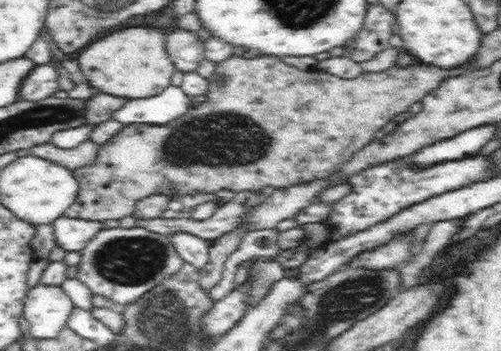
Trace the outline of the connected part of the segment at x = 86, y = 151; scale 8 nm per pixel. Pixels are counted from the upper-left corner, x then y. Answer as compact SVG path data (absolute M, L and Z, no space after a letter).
M90 140L80 143L74 149L56 148L52 142L48 142L31 147L30 156L55 161L68 169L75 170L92 165L95 162L100 148L100 144Z

